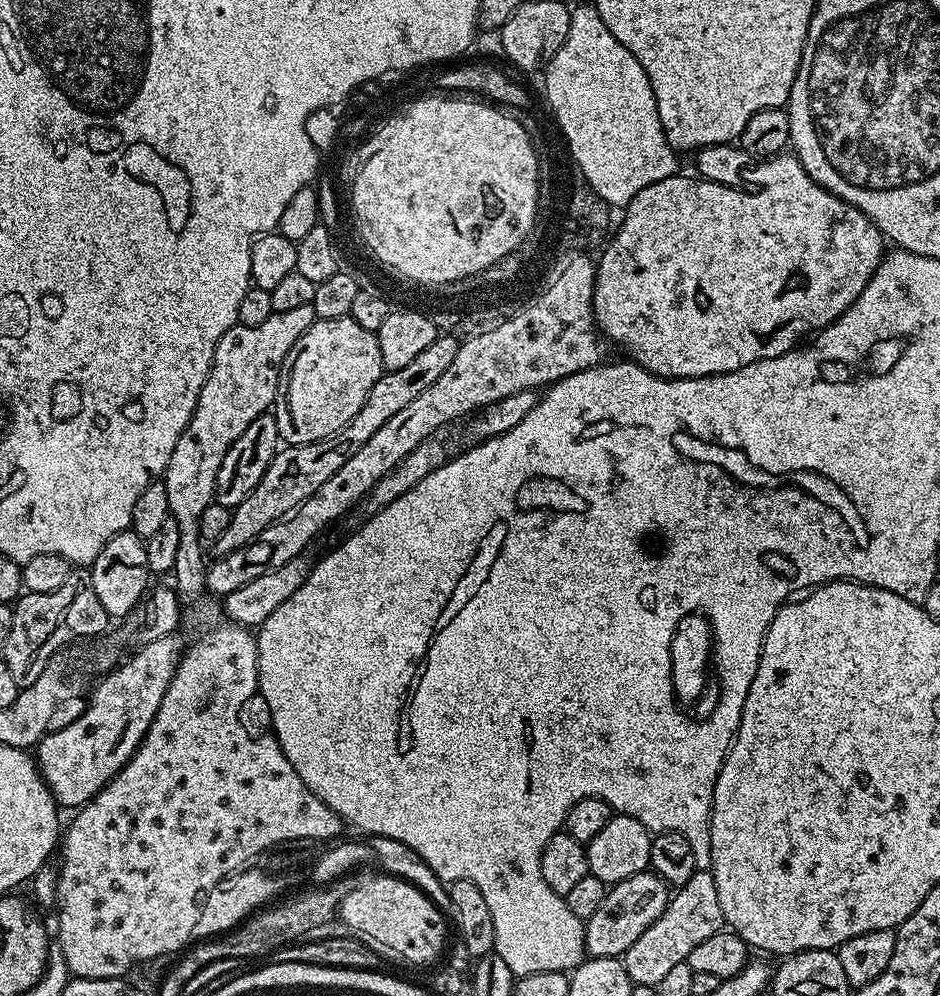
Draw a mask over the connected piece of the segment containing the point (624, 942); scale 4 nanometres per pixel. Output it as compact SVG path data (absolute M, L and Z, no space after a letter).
M651 870L639 872L634 874L634 878L626 878L622 882L611 885L606 895L602 898L602 906L598 906L598 910L594 910L594 914L584 924L585 953L589 957L623 957L624 952L630 950L630 946L634 946L634 942L638 942L638 938L642 938L642 934L646 934L646 930L660 917L662 910L666 910L669 899L669 885L665 884L663 878L657 876Z

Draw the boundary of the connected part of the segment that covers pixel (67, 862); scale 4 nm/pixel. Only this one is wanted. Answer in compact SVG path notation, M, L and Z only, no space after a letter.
M220 618L217 624L210 624L202 629L200 633L192 640L192 645L185 647L180 653L180 660L176 663L176 672L170 678L170 684L162 698L158 710L154 714L154 718L150 722L148 732L145 734L143 740L140 742L134 755L132 755L127 764L108 781L108 785L103 788L101 792L94 799L88 801L83 808L75 813L76 816L72 821L67 821L66 827L62 832L62 839L58 844L58 856L60 852L60 868L56 872L56 899L54 901L54 909L56 908L56 928L54 936L60 939L59 955L64 961L64 965L68 967L69 973L73 977L82 980L114 980L117 978L127 977L128 971L131 970L135 964L144 964L147 960L156 960L159 956L168 956L171 952L179 953L181 950L189 947L186 939L188 931L191 931L192 925L196 923L197 908L200 908L200 896L204 896L204 892L208 892L208 888L212 888L212 884L216 884L216 880L220 880L220 876L224 876L224 872L232 872L232 868L240 868L240 864L244 864L244 860L248 860L248 856L252 856L252 852L256 852L256 848L264 848L264 844L272 844L272 840L281 840L283 844L287 845L292 840L328 840L324 842L332 842L332 839L339 834L340 831L346 828L343 820L339 814L334 810L330 810L330 806L326 806L326 802L322 802L322 798L314 795L306 786L306 782L302 782L302 778L298 778L298 770L294 770L294 766L290 766L290 758L286 758L286 754L282 750L282 746L276 741L275 735L267 734L268 736L251 736L250 733L244 729L244 724L240 721L240 707L247 702L251 696L255 697L258 692L258 650L256 649L255 635L249 629L243 628L241 624L233 624L227 618Z

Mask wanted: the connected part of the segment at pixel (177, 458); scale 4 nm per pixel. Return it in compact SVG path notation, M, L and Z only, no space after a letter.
M311 304L298 306L294 310L273 312L266 322L259 326L242 326L236 324L216 343L212 369L208 372L206 382L198 394L198 402L194 406L194 414L182 430L182 438L174 446L174 454L170 454L168 465L164 471L162 481L166 488L166 498L169 500L169 513L178 522L178 555L174 558L172 572L176 576L175 591L185 605L192 604L206 596L206 559L200 538L200 519L202 510L214 503L214 482L218 478L218 466L222 466L222 458L226 458L226 450L238 442L242 430L254 422L254 418L269 411L276 402L276 387L280 381L280 368L284 365L286 354L290 354L290 346L298 342L300 335L310 330L312 323L317 320L315 310Z

